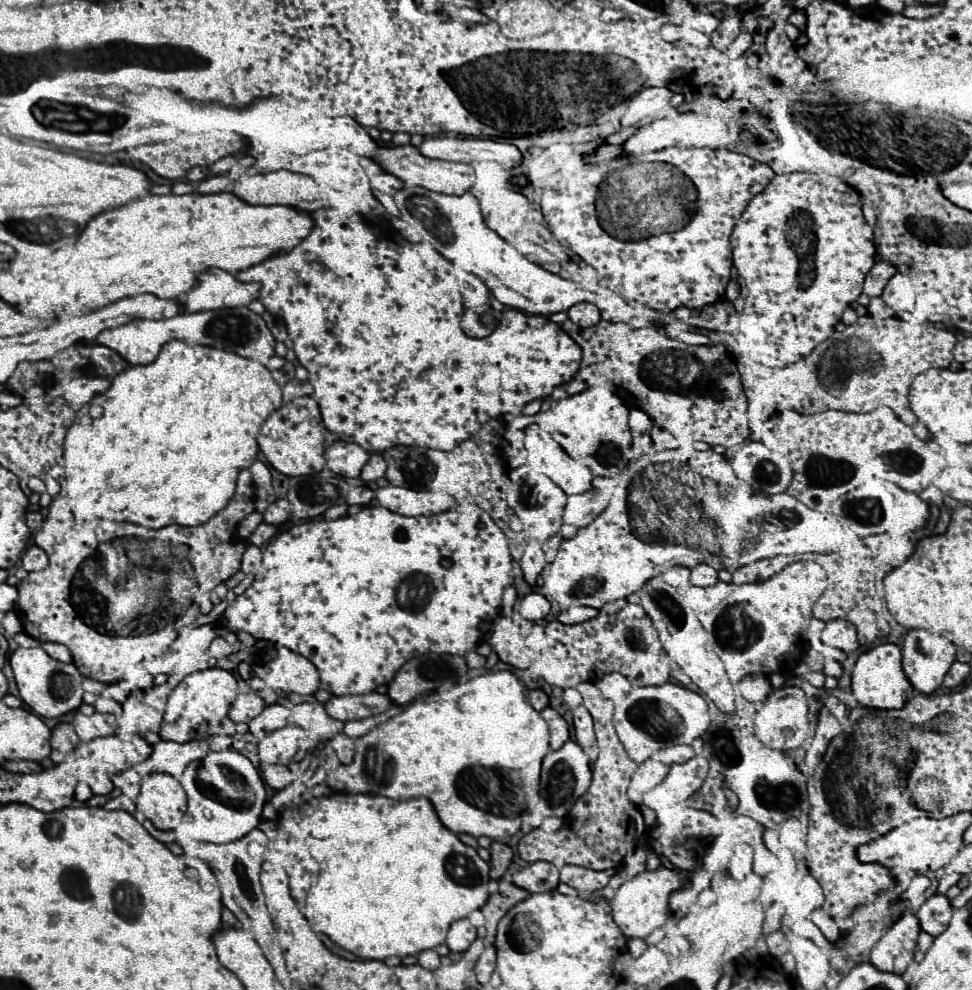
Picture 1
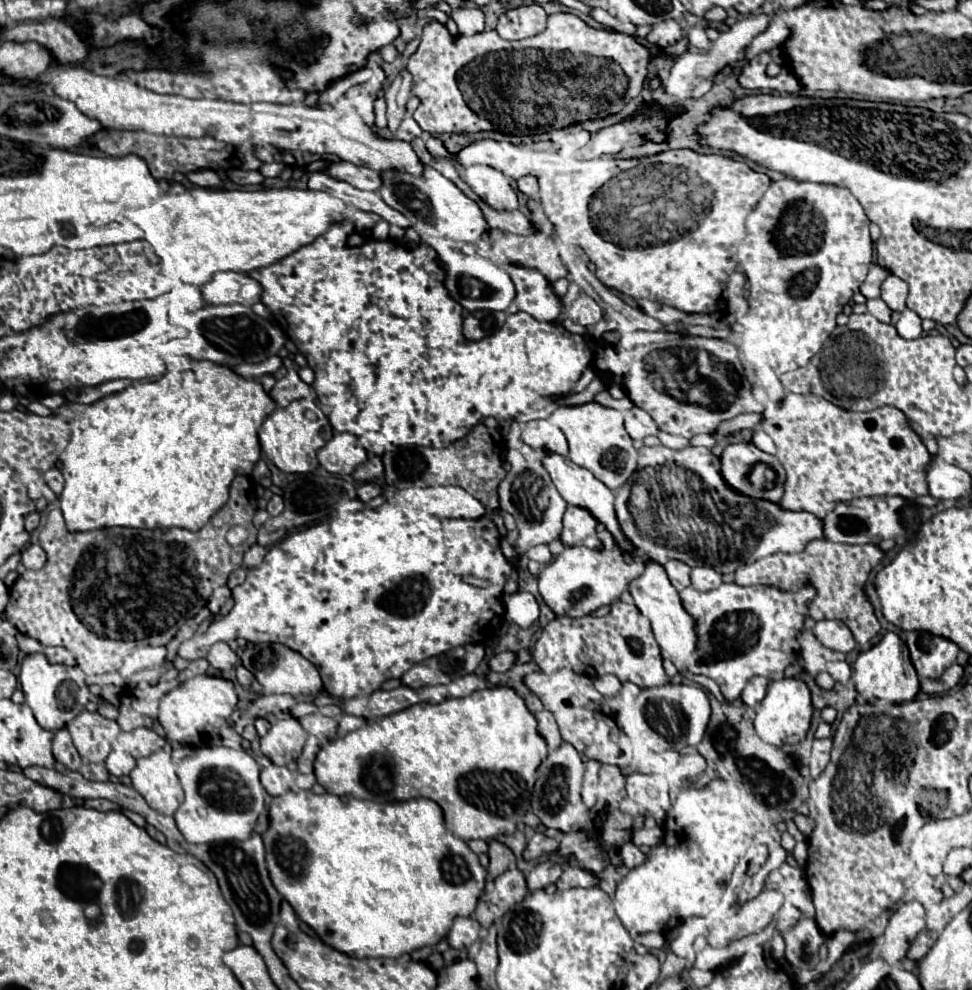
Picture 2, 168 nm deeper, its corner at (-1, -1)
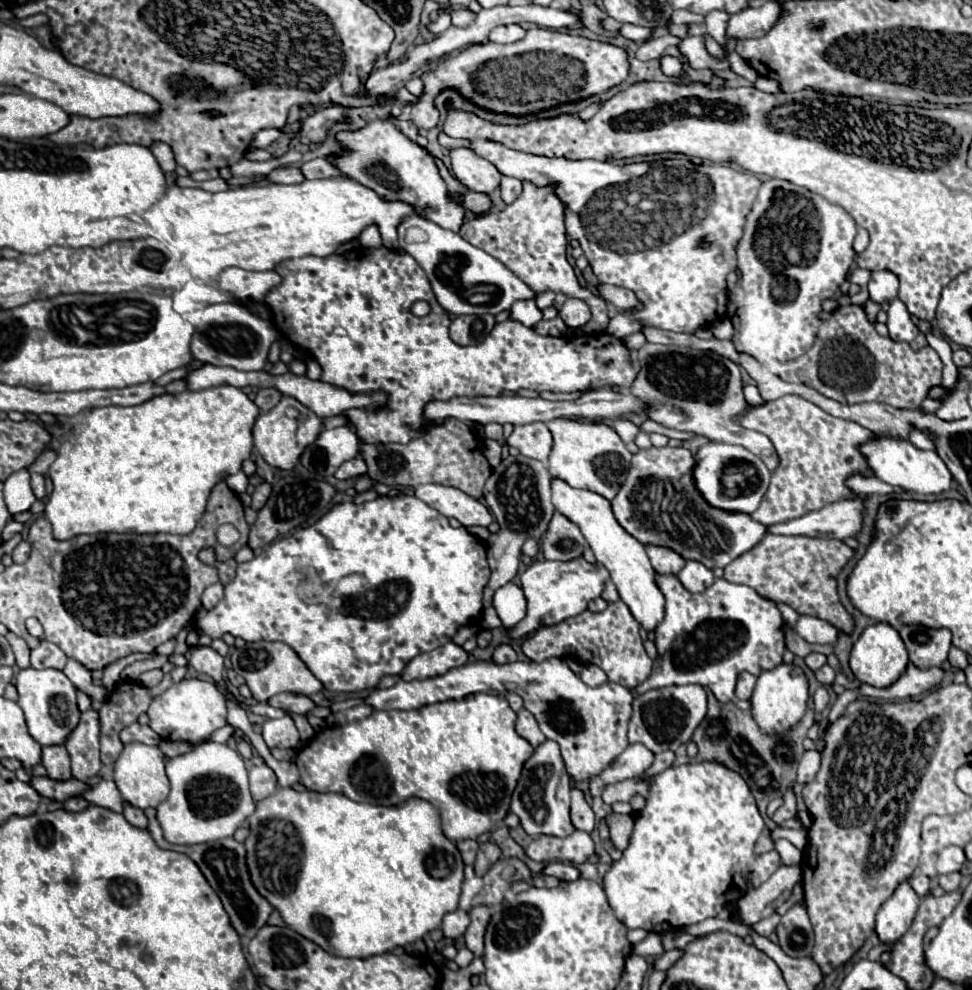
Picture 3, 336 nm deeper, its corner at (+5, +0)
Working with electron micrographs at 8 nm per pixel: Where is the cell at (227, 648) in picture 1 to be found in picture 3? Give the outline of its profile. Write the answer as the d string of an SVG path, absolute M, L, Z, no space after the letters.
M201 647L201 649L195 649L189 657L189 667L193 667L197 673L207 673L211 675L215 681L221 679L223 675L223 657L213 651L211 647Z

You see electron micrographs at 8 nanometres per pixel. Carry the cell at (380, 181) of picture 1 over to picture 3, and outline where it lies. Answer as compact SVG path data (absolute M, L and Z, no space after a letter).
M311 159L301 165L301 173L305 179L323 179L339 175L339 171L327 159Z

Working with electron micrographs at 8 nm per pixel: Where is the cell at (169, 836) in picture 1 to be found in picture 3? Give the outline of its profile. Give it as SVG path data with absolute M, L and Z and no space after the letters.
M101 781L99 785L93 785L89 787L87 791L81 793L81 797L87 801L87 803L93 803L93 805L101 805L101 807L107 807L115 813L121 813L123 811L123 801L121 801L121 795L119 795L119 789L113 781Z

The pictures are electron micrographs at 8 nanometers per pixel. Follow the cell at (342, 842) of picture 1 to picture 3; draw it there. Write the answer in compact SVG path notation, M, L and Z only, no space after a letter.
M279 787L277 793L255 803L255 813L247 819L245 825L249 827L249 835L245 839L245 849L247 849L245 859L247 859L247 867L249 867L253 885L281 913L283 921L293 931L311 939L313 943L317 943L321 949L325 949L331 955L371 957L371 955L389 953L395 947L413 943L413 941L421 939L425 933L441 927L443 915L449 911L455 911L459 907L459 893L461 893L461 883L463 883L463 861L461 861L461 855L459 855L459 849L455 847L455 843L451 843L443 835L441 825L439 825L439 813L429 801L413 797L413 799L407 799L403 805L381 807L381 805L371 805L371 803L357 803L339 793L293 791L293 789Z

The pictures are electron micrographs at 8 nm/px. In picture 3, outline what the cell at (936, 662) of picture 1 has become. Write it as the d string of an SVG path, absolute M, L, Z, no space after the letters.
M905 625L899 633L909 651L909 661L919 669L941 665L947 659L951 647L951 633L947 629Z

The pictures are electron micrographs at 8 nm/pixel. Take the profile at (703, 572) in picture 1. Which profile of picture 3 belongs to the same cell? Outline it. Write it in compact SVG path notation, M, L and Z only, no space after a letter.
M687 561L685 567L677 573L679 581L683 583L683 587L691 593L701 593L705 591L707 587L713 585L715 577L713 577L713 571L707 569L703 563L699 561Z

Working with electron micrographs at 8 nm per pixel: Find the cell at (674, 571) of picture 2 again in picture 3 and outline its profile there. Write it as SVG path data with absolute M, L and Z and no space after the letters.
M645 545L645 551L647 551L647 555L651 559L651 565L653 565L653 569L657 573L673 573L673 575L677 575L685 565L685 559L679 553L675 553L673 549L669 549L669 547Z

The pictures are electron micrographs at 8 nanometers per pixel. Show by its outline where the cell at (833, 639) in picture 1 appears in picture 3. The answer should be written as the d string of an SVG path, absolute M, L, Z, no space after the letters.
M799 615L795 631L809 643L829 643L829 645L837 643L837 629L829 621L817 617Z

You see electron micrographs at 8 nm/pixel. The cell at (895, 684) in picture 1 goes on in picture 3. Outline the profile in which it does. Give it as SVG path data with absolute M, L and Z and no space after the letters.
M875 623L875 625L865 627L863 633L859 635L859 639L855 641L849 663L851 663L855 677L861 683L875 685L875 687L889 687L905 671L909 657L907 657L905 645L903 645L897 629L893 629L889 623Z

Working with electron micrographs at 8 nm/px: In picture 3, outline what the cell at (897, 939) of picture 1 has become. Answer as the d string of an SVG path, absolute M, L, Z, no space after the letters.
M907 881L899 883L889 901L877 911L875 931L883 943L895 943L911 927L919 901L921 899Z

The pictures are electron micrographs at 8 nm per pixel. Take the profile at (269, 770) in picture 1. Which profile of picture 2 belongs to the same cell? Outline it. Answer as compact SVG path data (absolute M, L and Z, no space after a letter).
M271 764L261 770L261 784L271 796L281 796L283 792L289 792L293 788L293 776L289 768Z

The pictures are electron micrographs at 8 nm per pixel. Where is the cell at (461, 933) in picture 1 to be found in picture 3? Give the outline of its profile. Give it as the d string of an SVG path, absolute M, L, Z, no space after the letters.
M457 909L457 911L447 913L447 915L443 917L443 925L441 925L443 935L449 937L449 939L461 937L467 927L469 927L469 915L467 915L467 911L463 911L463 909Z

